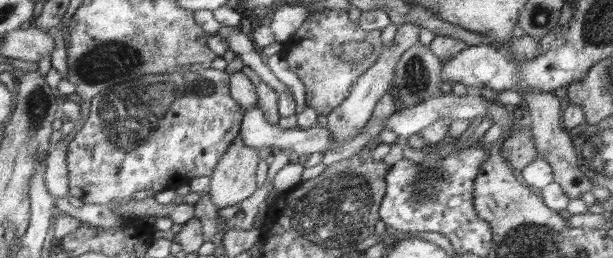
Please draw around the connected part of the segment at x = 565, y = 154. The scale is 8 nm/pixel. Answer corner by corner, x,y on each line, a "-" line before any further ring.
528,90
528,92
518,92
522,95
523,104
530,110
530,122
533,141
538,149
539,156
550,163
553,172
553,182
560,185
569,198
576,200
582,194
588,192
594,185
590,178
586,177
580,169
580,153
574,148
569,131
562,126
562,104
554,94
554,91

